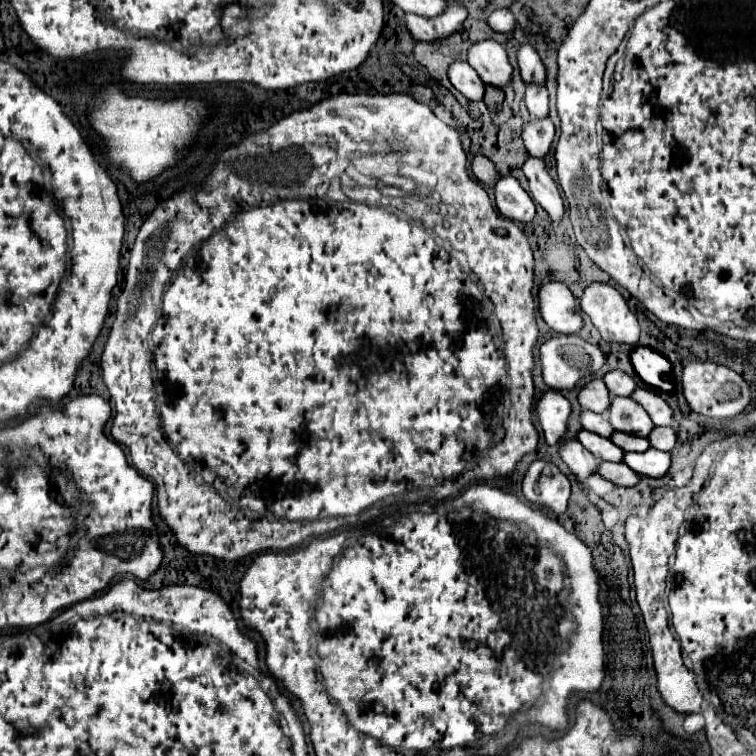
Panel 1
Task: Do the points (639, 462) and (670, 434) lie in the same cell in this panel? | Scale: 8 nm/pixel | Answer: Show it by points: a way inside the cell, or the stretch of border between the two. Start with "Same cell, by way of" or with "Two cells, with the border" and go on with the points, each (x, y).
Two cells, with the border (651, 448), (658, 449), (662, 452), (671, 452)

